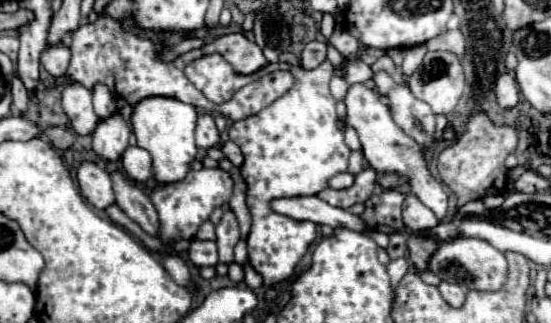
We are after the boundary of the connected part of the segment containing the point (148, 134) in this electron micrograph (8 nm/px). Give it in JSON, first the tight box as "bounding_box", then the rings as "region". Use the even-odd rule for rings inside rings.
{"bounding_box":[131,96,197,182],"region":[[[149,96],[133,106],[131,126],[137,146],[153,156],[153,174],[159,182],[177,182],[189,172],[189,162],[193,162],[197,154],[195,116],[195,106],[167,96]]]}

